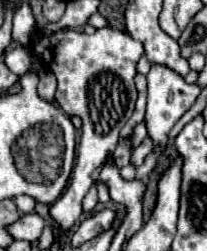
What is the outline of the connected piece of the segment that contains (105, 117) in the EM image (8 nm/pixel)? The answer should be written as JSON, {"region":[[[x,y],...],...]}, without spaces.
{"region":[[[65,28],[45,36],[45,40],[49,40],[51,46],[51,72],[59,82],[55,100],[69,116],[79,116],[83,122],[77,160],[71,174],[73,178],[61,198],[57,198],[57,202],[51,206],[51,218],[57,222],[59,230],[65,232],[79,220],[85,194],[97,182],[101,166],[117,146],[121,128],[135,110],[137,88],[133,78],[137,74],[137,60],[145,50],[141,42],[113,28],[99,28],[95,34]]]}

